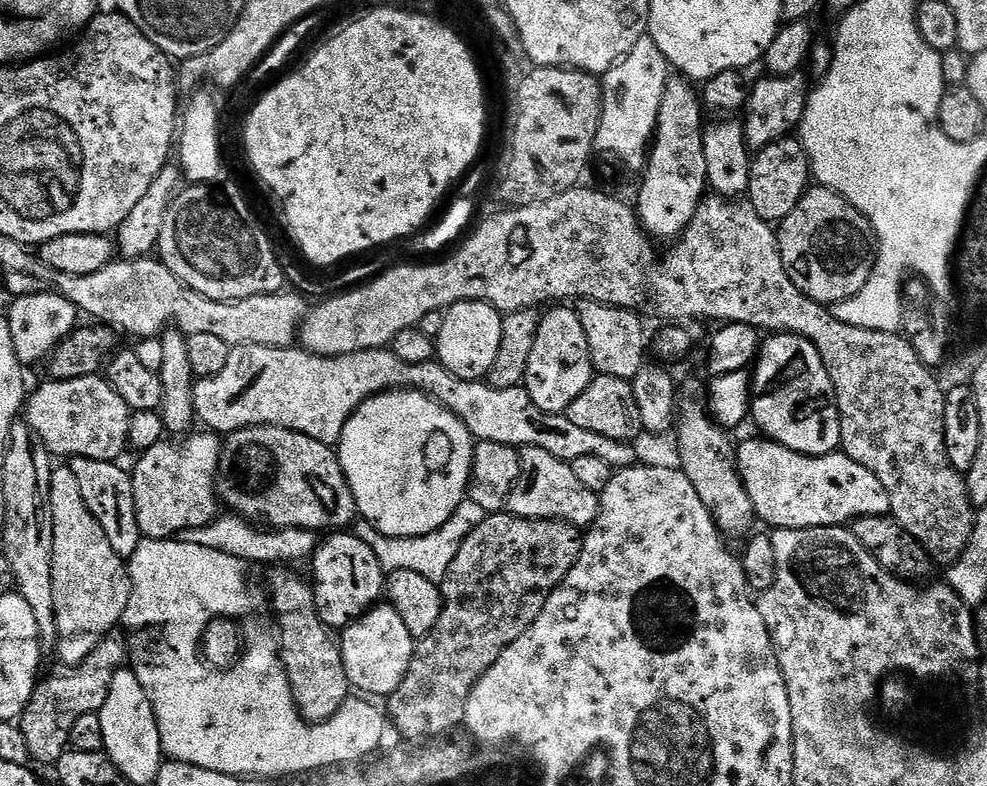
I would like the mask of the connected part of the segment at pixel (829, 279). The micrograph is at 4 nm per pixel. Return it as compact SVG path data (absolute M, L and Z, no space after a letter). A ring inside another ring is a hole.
M819 186L809 187L798 206L780 221L776 245L780 248L780 257L786 258L782 262L788 264L800 262L806 252L810 260L826 260L824 266L816 268L784 268L790 282L802 294L825 306L842 303L858 294L876 264L877 245L871 222L844 197Z

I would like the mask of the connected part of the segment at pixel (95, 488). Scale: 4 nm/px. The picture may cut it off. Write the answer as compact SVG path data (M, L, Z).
M71 457L70 467L74 479L78 481L78 490L82 490L82 502L86 502L86 510L102 526L102 534L106 534L106 542L110 542L110 550L122 558L130 558L134 550L138 550L141 542L140 527L136 525L136 511L132 501L132 478L127 471L120 469L119 463L94 458Z

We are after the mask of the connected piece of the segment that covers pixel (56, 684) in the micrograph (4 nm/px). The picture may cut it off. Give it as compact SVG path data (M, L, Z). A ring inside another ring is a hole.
M115 636L103 640L81 664L60 670L64 672L57 676L45 675L37 683L24 715L18 721L20 732L26 740L26 750L33 761L55 765L62 754L69 751L74 722L86 714L99 713L100 707L106 702L106 694L116 670L126 664L125 637Z

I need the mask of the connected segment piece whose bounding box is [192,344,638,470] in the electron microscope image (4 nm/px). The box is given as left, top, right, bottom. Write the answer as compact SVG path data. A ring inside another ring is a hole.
M242 344L232 348L230 358L220 373L214 374L214 378L209 380L197 379L192 387L195 419L200 424L204 423L203 427L213 433L231 434L240 428L285 428L329 446L339 445L346 422L366 400L371 396L379 396L382 392L393 390L424 392L425 395L437 400L446 410L453 412L477 441L505 444L517 450L541 448L554 458L569 462L583 456L593 456L602 458L602 462L606 462L614 470L633 467L638 460L631 443L602 438L600 434L590 434L590 430L574 426L574 422L570 422L567 415L538 410L538 406L532 404L523 387L498 390L486 382L459 380L439 362L410 366L402 362L391 350L383 348L371 348L346 356L315 356L298 346L267 348Z

